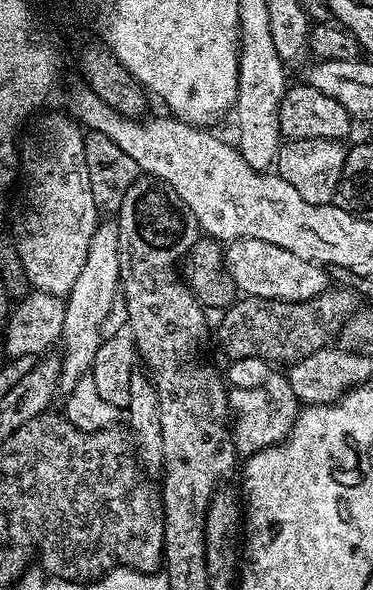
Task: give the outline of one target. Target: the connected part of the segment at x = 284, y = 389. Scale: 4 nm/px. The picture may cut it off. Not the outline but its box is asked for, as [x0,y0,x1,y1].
[228,372,299,459]

